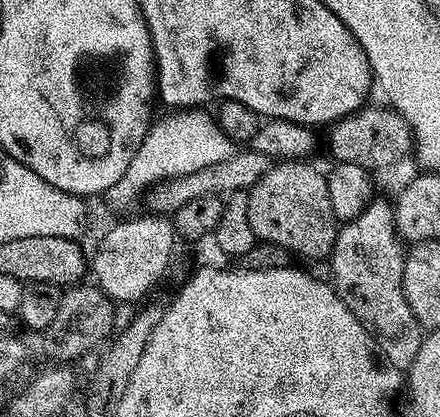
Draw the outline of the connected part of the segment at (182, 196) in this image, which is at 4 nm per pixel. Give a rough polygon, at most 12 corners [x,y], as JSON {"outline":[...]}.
{"outline":[[252,146],[146,193],[152,213],[247,192],[273,166]]}

